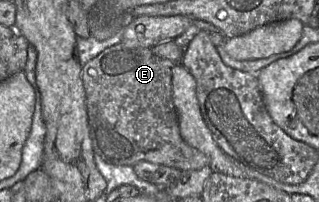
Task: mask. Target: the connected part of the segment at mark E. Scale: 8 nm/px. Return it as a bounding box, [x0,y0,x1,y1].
[82,42,209,171]

